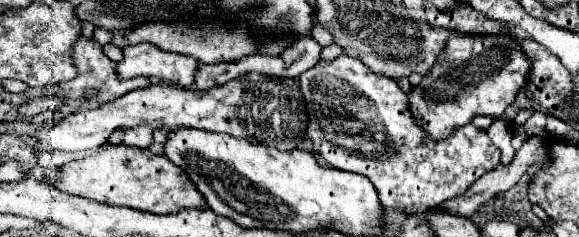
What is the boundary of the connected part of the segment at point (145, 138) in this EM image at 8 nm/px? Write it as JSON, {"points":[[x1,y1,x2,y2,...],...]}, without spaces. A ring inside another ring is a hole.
{"points":[[138,127,134,131,116,131,112,139,108,139,112,145,134,145,140,149,146,149,152,143,152,129,150,127]]}

